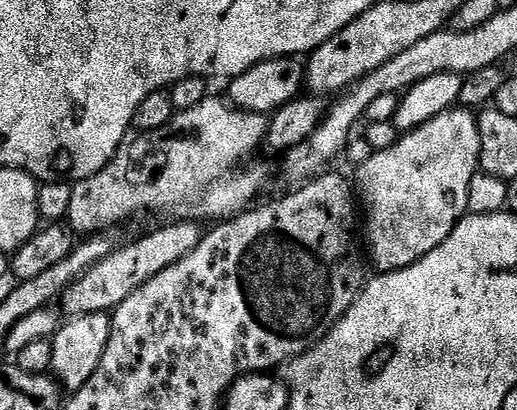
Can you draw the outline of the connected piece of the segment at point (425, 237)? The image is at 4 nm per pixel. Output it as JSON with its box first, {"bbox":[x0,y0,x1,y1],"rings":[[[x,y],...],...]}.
{"bbox":[354,107,480,274],"rings":[[[453,107],[425,125],[405,132],[389,149],[377,149],[360,165],[354,189],[362,206],[362,233],[368,236],[368,253],[377,274],[393,273],[421,261],[452,233],[468,203],[470,179],[478,172],[480,140],[477,114],[471,108]]]}

